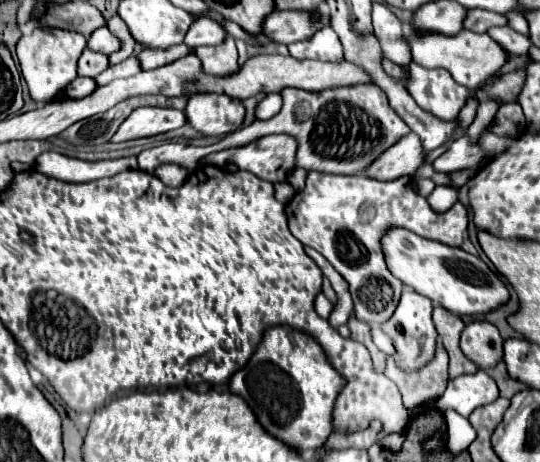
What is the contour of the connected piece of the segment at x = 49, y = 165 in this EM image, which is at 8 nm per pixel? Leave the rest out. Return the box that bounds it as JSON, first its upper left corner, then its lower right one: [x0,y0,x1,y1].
[35,152,137,182]

